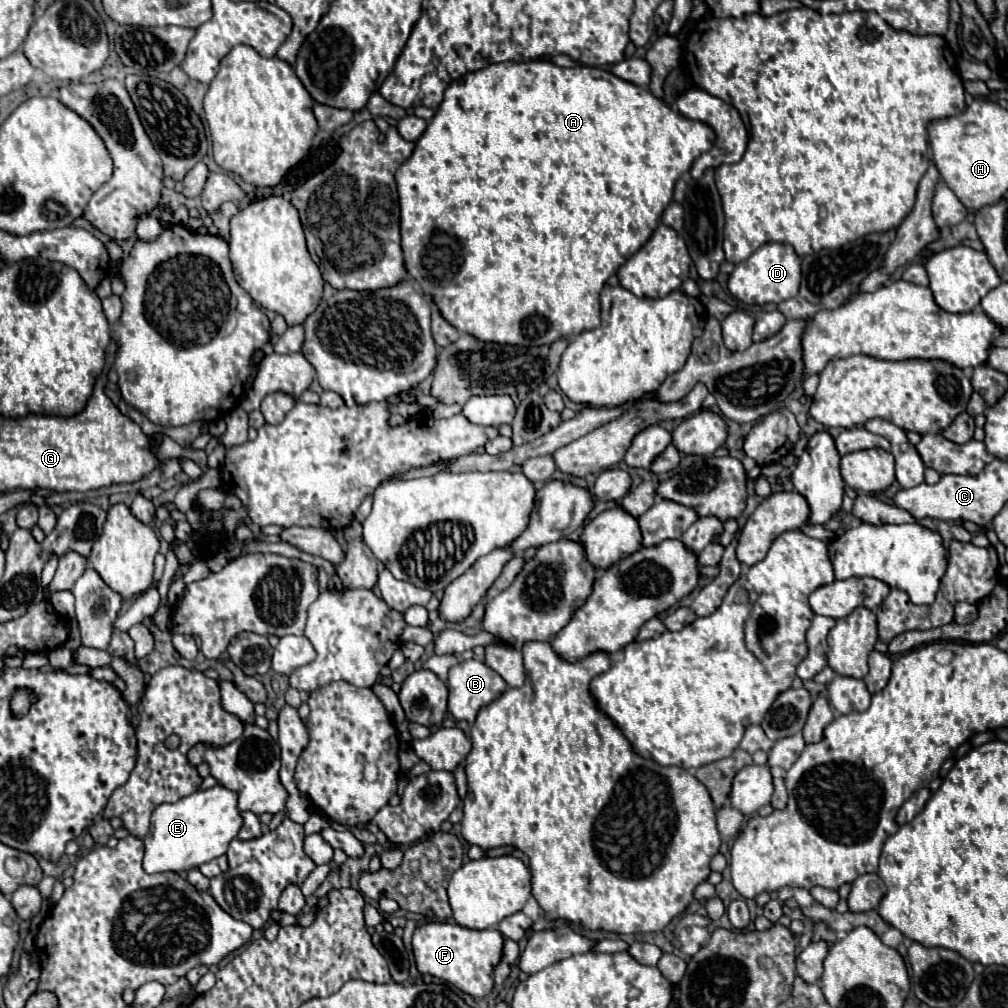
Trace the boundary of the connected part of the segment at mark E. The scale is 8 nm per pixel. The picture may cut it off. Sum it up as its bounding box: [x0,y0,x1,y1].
[143,786,241,874]

